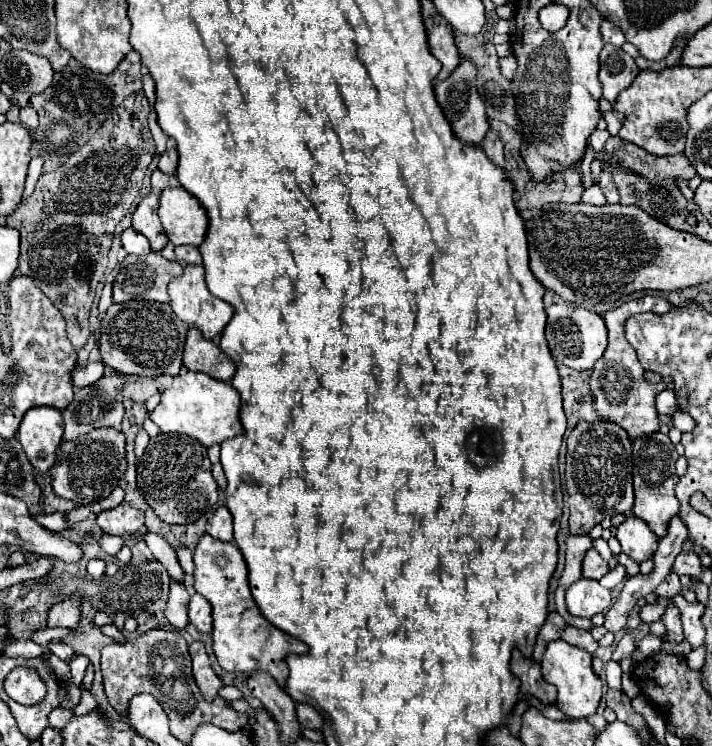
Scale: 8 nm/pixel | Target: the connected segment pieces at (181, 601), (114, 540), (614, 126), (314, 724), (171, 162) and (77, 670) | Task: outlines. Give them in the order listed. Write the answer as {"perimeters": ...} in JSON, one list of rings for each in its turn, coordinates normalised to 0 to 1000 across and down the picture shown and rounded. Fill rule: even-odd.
{"perimeters":[[[[242,780],[239,786],[239,802],[236,802],[236,810],[233,810],[233,820],[230,826],[236,828],[236,834],[247,842],[247,845],[261,845],[264,839],[264,804],[267,804],[267,796],[264,791],[258,788],[258,783],[253,780]]],[[[146,716],[146,718],[140,721],[140,732],[143,732],[143,737],[146,737],[149,743],[163,745],[163,743],[169,740],[169,735],[174,732],[174,727],[171,727],[171,721],[169,721],[169,718],[154,718],[154,716]]],[[[865,147],[848,150],[846,155],[848,155],[851,166],[854,166],[854,177],[857,177],[860,182],[868,182],[868,174],[871,174],[871,172],[874,172],[874,166],[876,166],[876,155],[871,155]]],[[[416,944],[416,957],[419,957],[419,965],[427,976],[449,979],[455,973],[455,962],[435,944]]],[[[233,198],[233,204],[225,209],[222,225],[230,233],[244,233],[247,231],[247,223],[250,223],[250,204],[247,204],[247,198]]],[[[107,877],[107,879],[101,879],[98,885],[96,885],[96,893],[98,893],[98,898],[101,898],[101,914],[107,917],[107,920],[112,920],[115,917],[115,909],[118,909],[118,898],[121,898],[121,893],[124,893],[124,879],[118,879],[118,877]]]]}

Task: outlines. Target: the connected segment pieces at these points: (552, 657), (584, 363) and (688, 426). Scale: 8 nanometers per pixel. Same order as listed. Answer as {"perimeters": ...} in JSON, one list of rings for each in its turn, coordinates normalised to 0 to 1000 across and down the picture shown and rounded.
{"perimeters":[[[[787,855],[770,861],[764,885],[761,885],[761,903],[764,903],[767,914],[781,920],[781,925],[784,925],[781,946],[798,962],[803,962],[803,965],[826,962],[829,957],[837,954],[843,936],[846,936],[846,912],[831,901],[831,879],[823,871],[809,869]]],[[[795,405],[778,408],[767,416],[770,432],[767,432],[767,456],[775,469],[775,477],[784,488],[792,488],[803,496],[831,496],[834,488],[848,477],[854,464],[854,442],[837,418],[829,418],[815,410],[803,410]]],[[[951,550],[945,555],[945,560],[947,572],[958,580],[971,579],[978,571],[972,559],[966,554],[958,552],[956,550]]]]}

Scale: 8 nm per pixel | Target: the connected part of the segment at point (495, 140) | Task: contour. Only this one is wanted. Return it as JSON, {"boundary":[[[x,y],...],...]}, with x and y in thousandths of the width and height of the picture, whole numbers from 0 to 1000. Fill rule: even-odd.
{"boundary":[[[688,172],[674,196],[680,198],[683,209],[685,209],[694,220],[699,220],[699,223],[708,225],[708,193],[705,193],[705,188],[702,188],[702,182],[699,182],[697,174]]]}

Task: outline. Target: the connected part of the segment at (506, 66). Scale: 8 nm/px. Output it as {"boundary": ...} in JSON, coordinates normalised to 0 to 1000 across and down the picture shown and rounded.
{"boundary":[[[722,75],[702,78],[702,91],[705,91],[708,102],[713,102],[713,105],[719,107],[719,105],[722,105],[722,99],[725,99],[725,94],[728,94],[728,83],[725,83],[725,78],[722,78]]]}

